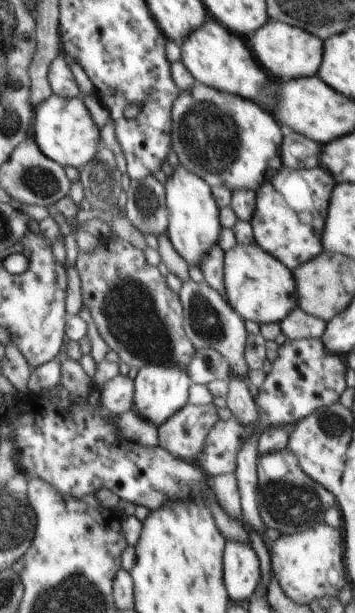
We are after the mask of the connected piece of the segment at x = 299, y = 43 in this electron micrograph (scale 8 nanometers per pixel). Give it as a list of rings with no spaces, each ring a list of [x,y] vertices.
[[[269,19],[263,27],[249,36],[246,42],[254,60],[263,70],[267,70],[269,76],[273,70],[273,76],[281,80],[311,77],[316,75],[321,67],[323,40],[300,27]]]

